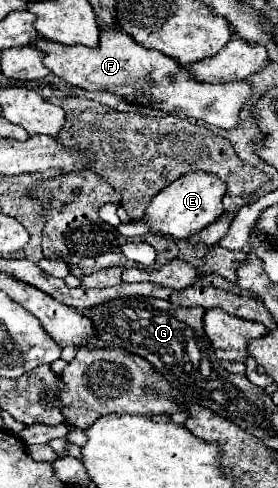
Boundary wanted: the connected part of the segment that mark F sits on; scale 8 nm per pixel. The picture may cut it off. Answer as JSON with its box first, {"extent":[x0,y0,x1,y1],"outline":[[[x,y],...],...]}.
{"extent":[34,27,252,129],"outline":[[[102,27],[100,43],[96,49],[86,45],[62,45],[44,37],[38,37],[34,47],[46,53],[44,65],[70,85],[86,91],[110,91],[138,103],[148,103],[172,115],[202,119],[222,129],[234,129],[238,125],[240,107],[252,95],[252,87],[246,81],[224,85],[208,85],[200,81],[196,83],[192,81],[192,75],[184,71],[184,67],[180,67],[174,59],[156,49],[146,49],[138,45],[120,29]]]}

